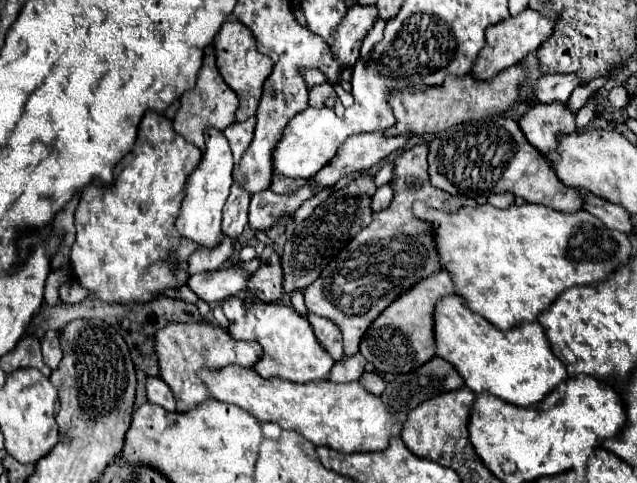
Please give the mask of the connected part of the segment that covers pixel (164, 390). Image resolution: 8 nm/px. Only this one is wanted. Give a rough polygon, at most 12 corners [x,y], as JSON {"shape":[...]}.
{"shape":[[146,378],[146,394],[152,404],[176,410],[174,396],[166,382]]}

